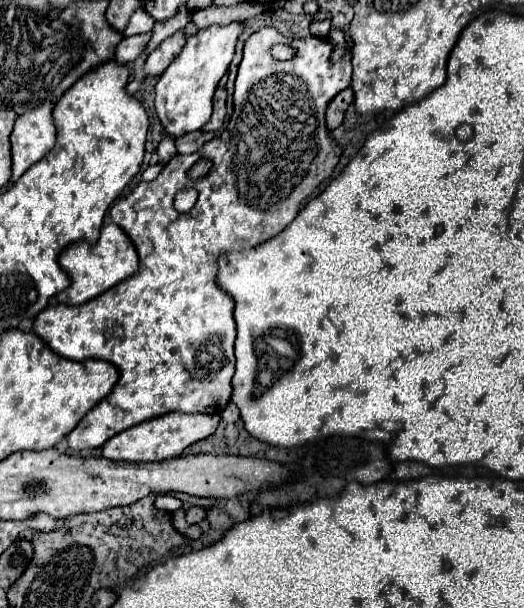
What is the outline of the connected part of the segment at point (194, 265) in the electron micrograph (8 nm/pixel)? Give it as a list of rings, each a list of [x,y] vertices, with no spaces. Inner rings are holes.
[[[261,28],[251,34],[237,70],[233,94],[235,108],[227,128],[195,154],[177,154],[171,158],[153,182],[137,184],[109,208],[111,222],[129,236],[139,254],[139,270],[85,304],[55,304],[37,314],[33,332],[41,336],[55,354],[77,362],[101,358],[115,364],[121,372],[111,394],[91,408],[67,436],[71,450],[99,448],[111,436],[167,412],[215,414],[223,412],[229,404],[233,390],[231,378],[235,372],[235,302],[217,286],[217,258],[231,248],[239,250],[263,244],[285,230],[297,216],[301,200],[311,196],[313,190],[333,174],[341,158],[341,146],[329,136],[325,108],[351,84],[351,38],[345,36],[345,40],[347,54],[339,62],[331,62],[333,44],[325,38],[287,40],[275,28]],[[277,42],[289,42],[289,46],[297,50],[297,56],[289,62],[275,60],[269,50]],[[201,158],[209,158],[213,166],[201,180],[191,180],[187,172]],[[183,188],[195,188],[199,192],[197,204],[187,214],[173,208],[173,198]]]

